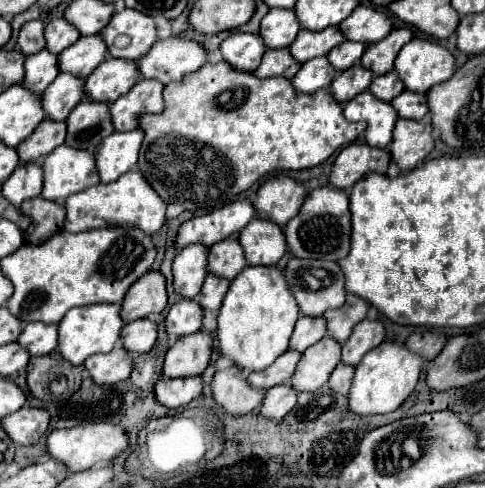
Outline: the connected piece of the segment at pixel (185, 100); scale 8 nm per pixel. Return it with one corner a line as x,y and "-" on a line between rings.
219,61
219,63
205,63
205,65
203,65
201,69
197,69
195,73
187,75
181,83
165,85
163,99
165,99
165,111
163,111
163,113
157,113
157,115
145,113
145,115
139,115
139,119
137,119
137,121
139,121
139,129
145,133
143,145
141,145
141,151
139,151
137,169
141,171
141,175
147,179
147,183
157,191
157,195
159,195
165,203
179,203
185,211
199,211
199,209
211,211
211,209
219,209
219,207
223,207
225,203
233,201
239,193
247,191
255,181
259,181
259,179
265,177
265,175
279,173
279,171
299,171
299,169
315,167
315,165
323,163
323,161
325,161
331,153
335,153
339,147
353,143
353,141
363,133
363,127
365,127
365,123
349,123
349,121
343,117
343,113
341,113
341,111
343,111
341,105
339,105
339,103
329,95
329,91
325,91
325,89
317,91
315,95
295,93
295,89
291,87
291,81
289,81
289,79
283,79
283,77
257,79
253,73
233,71
225,61

